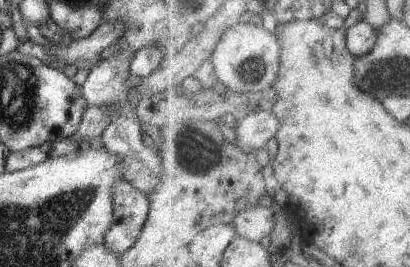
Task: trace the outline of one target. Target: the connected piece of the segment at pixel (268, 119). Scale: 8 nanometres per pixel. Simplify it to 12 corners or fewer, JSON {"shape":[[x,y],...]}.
{"shape":[[273,110],[238,121],[237,143],[267,149],[282,123]]}

